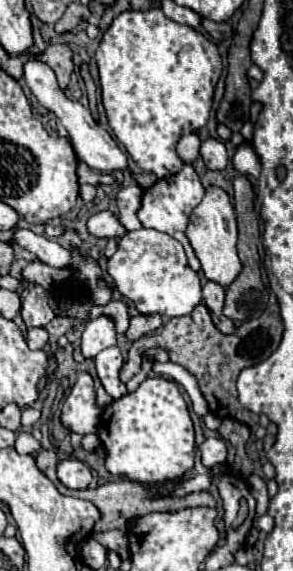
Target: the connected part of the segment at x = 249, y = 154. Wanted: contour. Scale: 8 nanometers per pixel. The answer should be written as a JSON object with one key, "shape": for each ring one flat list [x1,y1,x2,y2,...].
{"shape":[[242,144,238,148,238,152,234,154,234,168,238,172,254,176,254,178,260,176,260,160,258,160,256,152,248,144]]}

